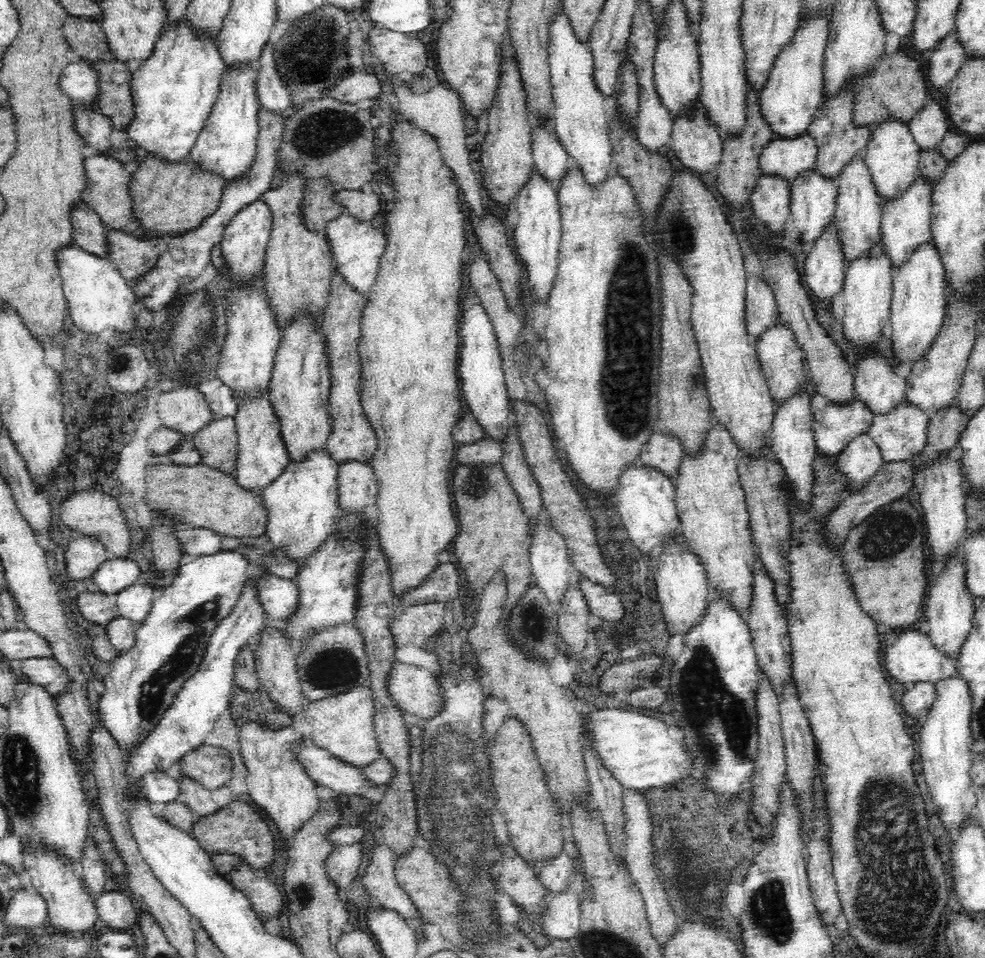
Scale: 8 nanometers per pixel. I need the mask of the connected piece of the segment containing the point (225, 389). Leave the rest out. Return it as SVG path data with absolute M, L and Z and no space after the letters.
M220 377L202 382L198 388L204 393L209 407L212 408L214 418L235 416L239 406L238 397L236 397L234 389L226 385Z

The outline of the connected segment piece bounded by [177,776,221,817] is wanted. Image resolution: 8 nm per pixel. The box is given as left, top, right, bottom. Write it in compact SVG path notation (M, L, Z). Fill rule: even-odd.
M181 776L180 790L177 800L183 802L192 812L202 816L210 816L220 810L220 806L212 799L212 789L188 778Z

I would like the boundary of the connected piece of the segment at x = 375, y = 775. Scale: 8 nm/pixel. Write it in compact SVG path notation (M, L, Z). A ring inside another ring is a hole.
M312 738L300 740L296 748L296 754L300 758L302 765L307 769L308 774L316 779L320 786L328 786L337 794L356 794L362 798L380 799L388 792L388 782L396 776L397 765L392 763L390 758L378 758L373 764L364 768L348 764L333 756L328 750L315 746Z

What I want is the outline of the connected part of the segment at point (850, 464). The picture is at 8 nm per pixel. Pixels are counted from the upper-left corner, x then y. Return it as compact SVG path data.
M861 432L838 454L838 467L848 476L847 492L854 494L879 469L883 452L869 432Z

